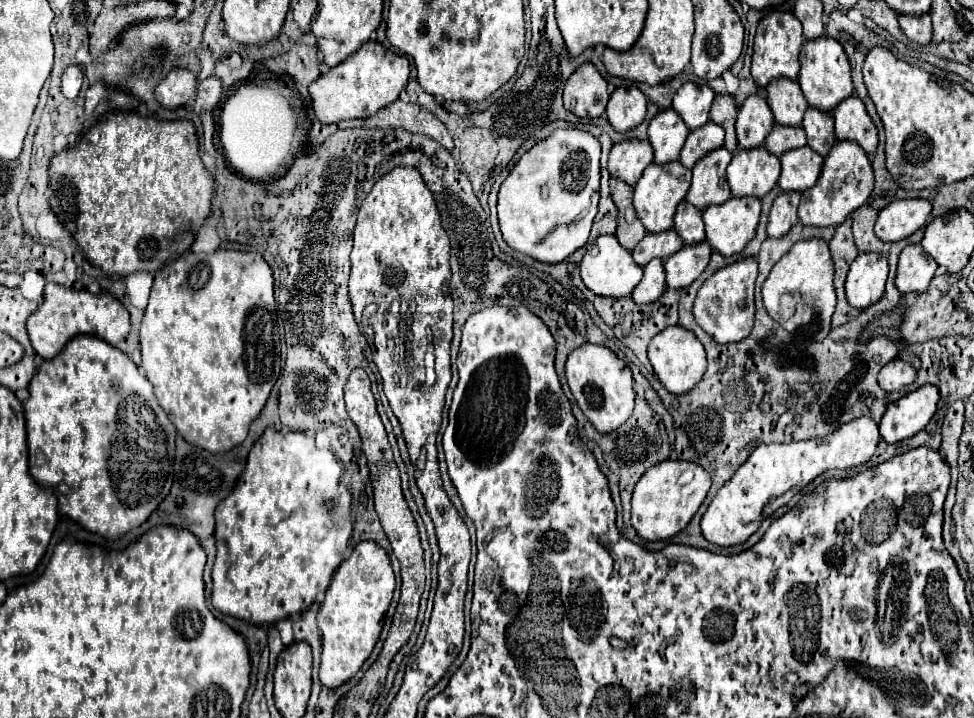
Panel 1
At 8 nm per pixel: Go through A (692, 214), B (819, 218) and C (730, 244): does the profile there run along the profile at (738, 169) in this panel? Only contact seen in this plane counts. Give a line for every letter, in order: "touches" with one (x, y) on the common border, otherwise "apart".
A: apart
B: apart
C: touches (746, 196)

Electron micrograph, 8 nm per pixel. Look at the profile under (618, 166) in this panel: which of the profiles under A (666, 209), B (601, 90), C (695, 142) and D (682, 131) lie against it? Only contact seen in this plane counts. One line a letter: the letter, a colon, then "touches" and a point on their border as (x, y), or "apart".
A: touches (642, 172)
B: apart
C: apart
D: touches (651, 148)

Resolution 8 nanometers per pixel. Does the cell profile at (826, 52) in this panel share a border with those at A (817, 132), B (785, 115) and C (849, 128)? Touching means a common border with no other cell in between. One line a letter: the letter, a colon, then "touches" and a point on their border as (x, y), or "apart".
A: touches (819, 109)
B: touches (802, 92)
C: touches (841, 101)

